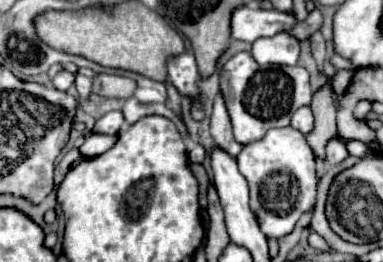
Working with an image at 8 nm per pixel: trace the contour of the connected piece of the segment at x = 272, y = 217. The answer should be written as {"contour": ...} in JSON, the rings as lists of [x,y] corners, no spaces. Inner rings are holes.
{"contour":[[[291,126],[269,130],[263,140],[243,146],[237,156],[237,166],[249,184],[251,210],[267,238],[289,234],[297,220],[313,208],[317,194],[315,154],[299,130]]]}

